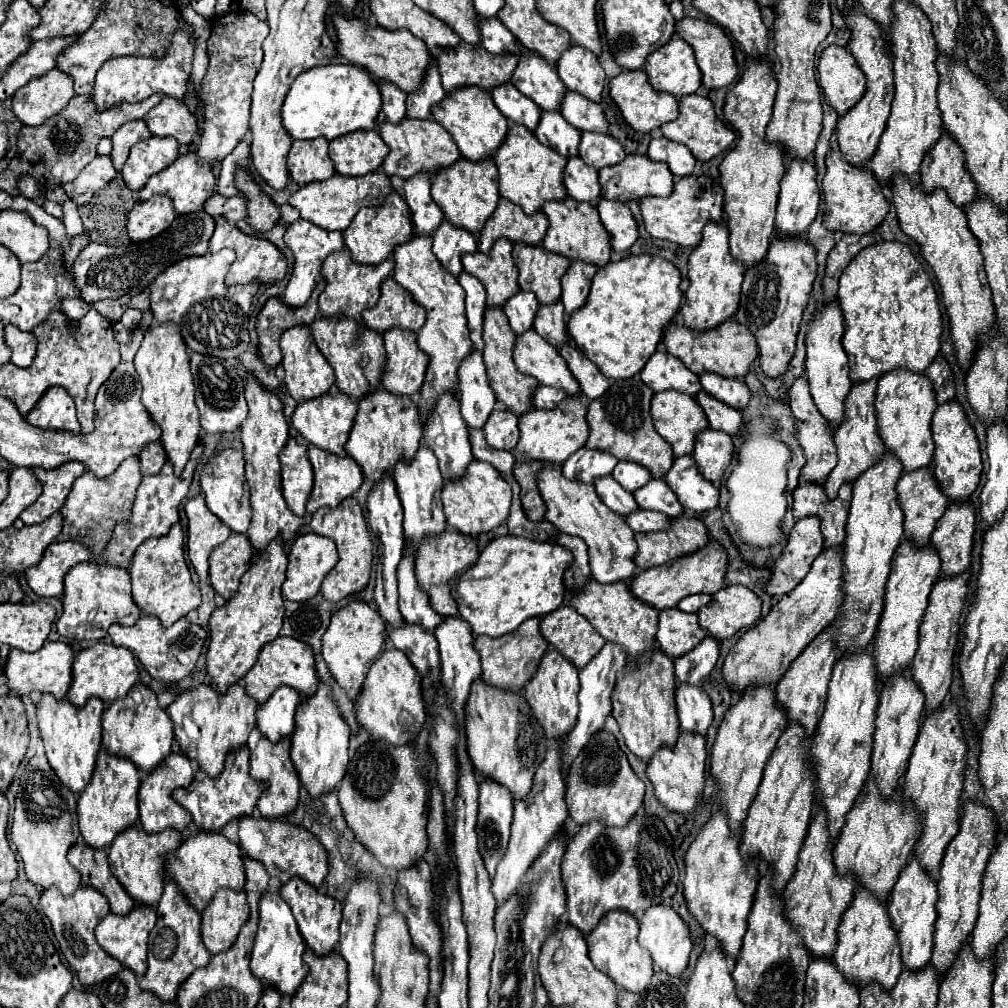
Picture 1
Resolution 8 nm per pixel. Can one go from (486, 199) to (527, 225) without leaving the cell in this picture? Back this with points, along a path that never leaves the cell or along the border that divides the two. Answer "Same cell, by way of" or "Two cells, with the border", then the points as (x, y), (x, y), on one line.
Two cells, with the border (477, 236), (480, 233), (481, 227), (484, 227), (489, 215), (492, 215), (492, 212), (496, 209), (498, 200), (501, 197)

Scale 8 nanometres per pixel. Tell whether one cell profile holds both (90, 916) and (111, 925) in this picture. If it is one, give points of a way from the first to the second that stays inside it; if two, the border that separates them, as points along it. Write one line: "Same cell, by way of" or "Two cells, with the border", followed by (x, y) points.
Two cells, with the border (111, 911), (96, 926), (95, 937), (102, 950), (105, 950), (112, 958), (116, 958), (118, 962), (121, 962), (123, 967)

